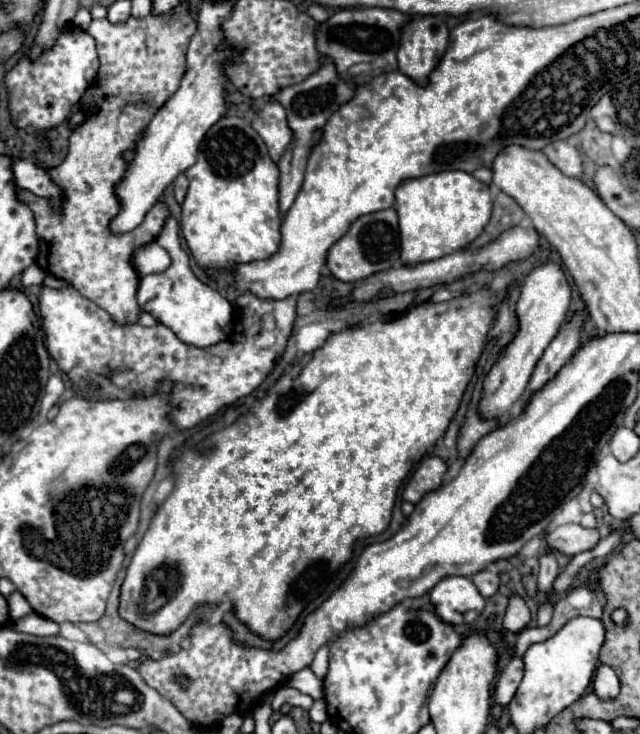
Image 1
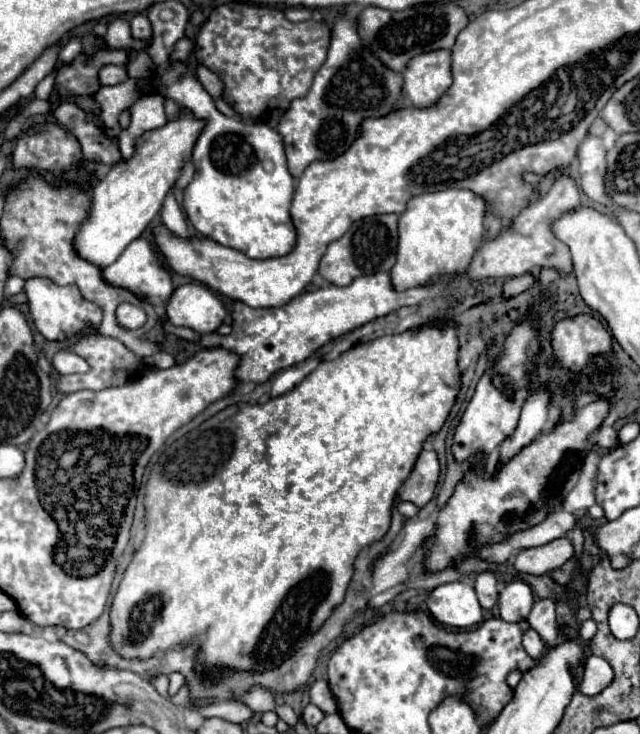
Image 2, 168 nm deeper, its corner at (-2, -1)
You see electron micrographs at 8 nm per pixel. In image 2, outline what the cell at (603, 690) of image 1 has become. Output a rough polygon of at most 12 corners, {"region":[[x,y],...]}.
{"region":[[590,655],[580,691],[598,695],[614,681],[610,663]]}

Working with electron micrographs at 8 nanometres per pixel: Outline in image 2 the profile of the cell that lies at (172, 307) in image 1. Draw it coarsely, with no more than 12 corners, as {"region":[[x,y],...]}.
{"region":[[184,283],[166,301],[176,327],[214,333],[226,309],[200,283]]}

